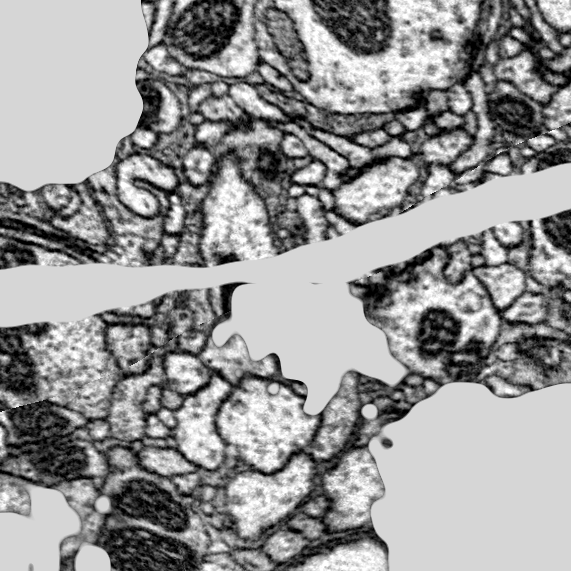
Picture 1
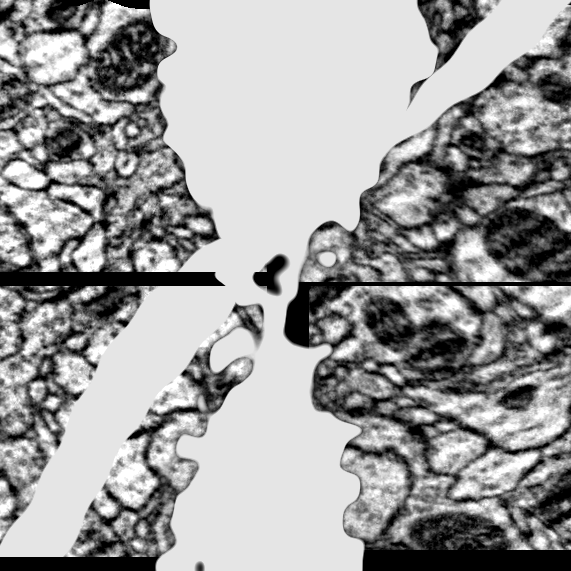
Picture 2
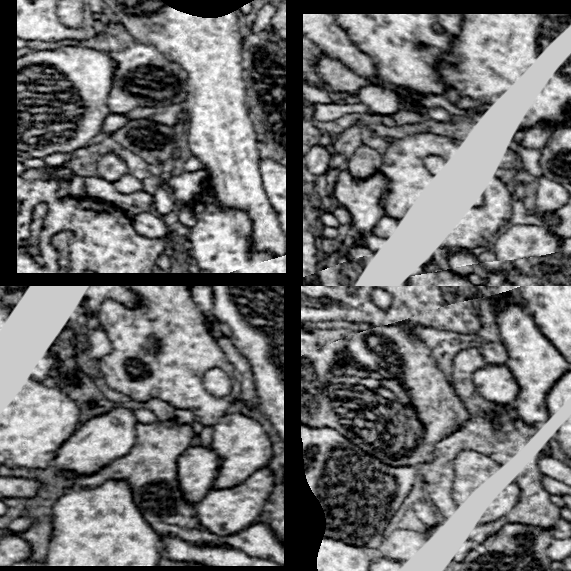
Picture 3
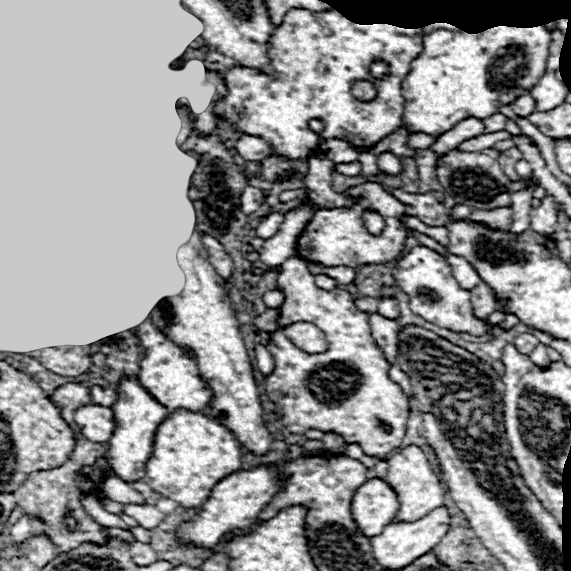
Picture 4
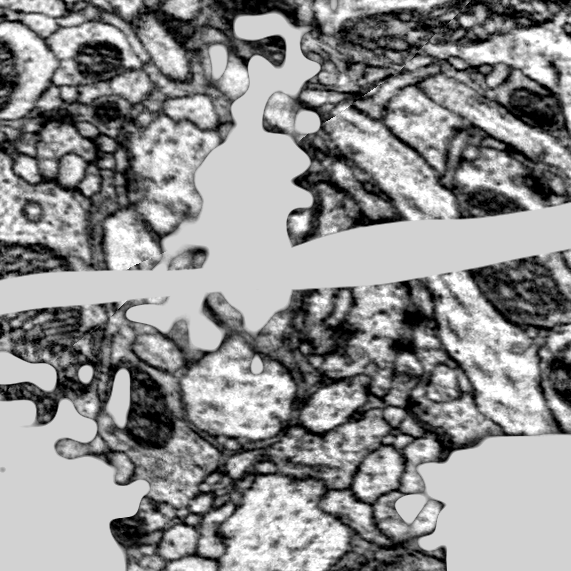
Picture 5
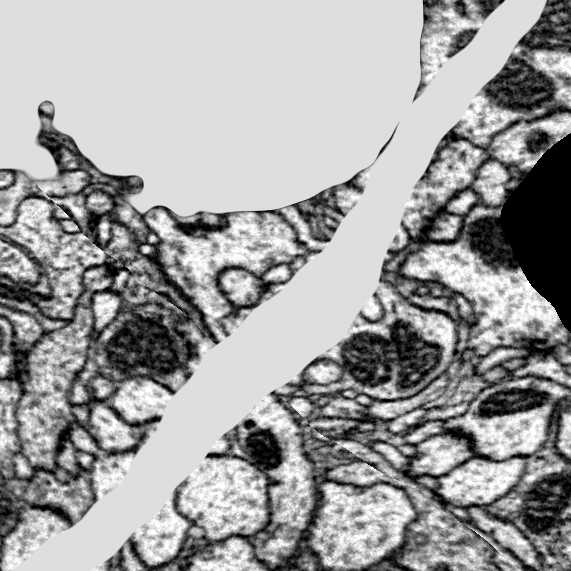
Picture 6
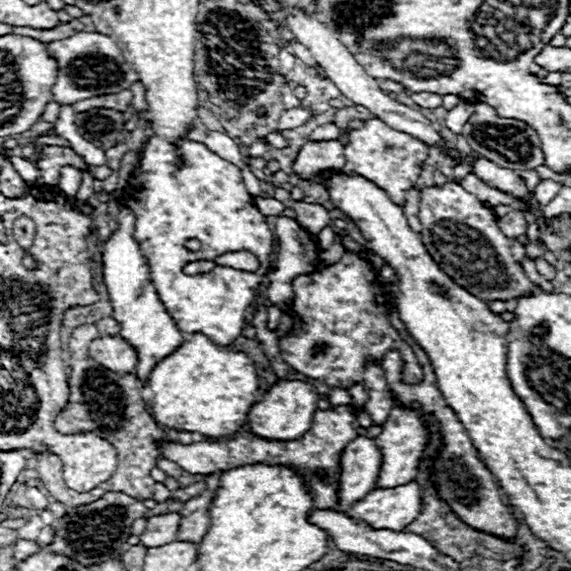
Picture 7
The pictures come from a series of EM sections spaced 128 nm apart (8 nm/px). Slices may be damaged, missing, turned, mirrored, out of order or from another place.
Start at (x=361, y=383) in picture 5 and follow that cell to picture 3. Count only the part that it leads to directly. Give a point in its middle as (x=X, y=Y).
(x=109, y=437)

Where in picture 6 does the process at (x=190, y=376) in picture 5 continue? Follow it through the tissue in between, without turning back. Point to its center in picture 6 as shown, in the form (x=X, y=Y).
(x=221, y=491)

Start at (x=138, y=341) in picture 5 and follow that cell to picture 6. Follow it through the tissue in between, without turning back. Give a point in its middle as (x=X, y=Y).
(x=110, y=431)

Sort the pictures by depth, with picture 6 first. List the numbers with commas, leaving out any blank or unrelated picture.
6, 2, 1, 4, 3, 7, 5

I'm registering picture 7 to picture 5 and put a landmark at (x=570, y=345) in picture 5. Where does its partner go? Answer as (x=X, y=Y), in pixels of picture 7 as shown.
(x=532, y=328)

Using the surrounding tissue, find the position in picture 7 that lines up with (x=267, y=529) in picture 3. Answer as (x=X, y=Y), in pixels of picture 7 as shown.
(x=438, y=519)

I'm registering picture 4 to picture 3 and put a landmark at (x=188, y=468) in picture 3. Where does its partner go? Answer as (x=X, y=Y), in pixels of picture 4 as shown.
(x=353, y=513)

